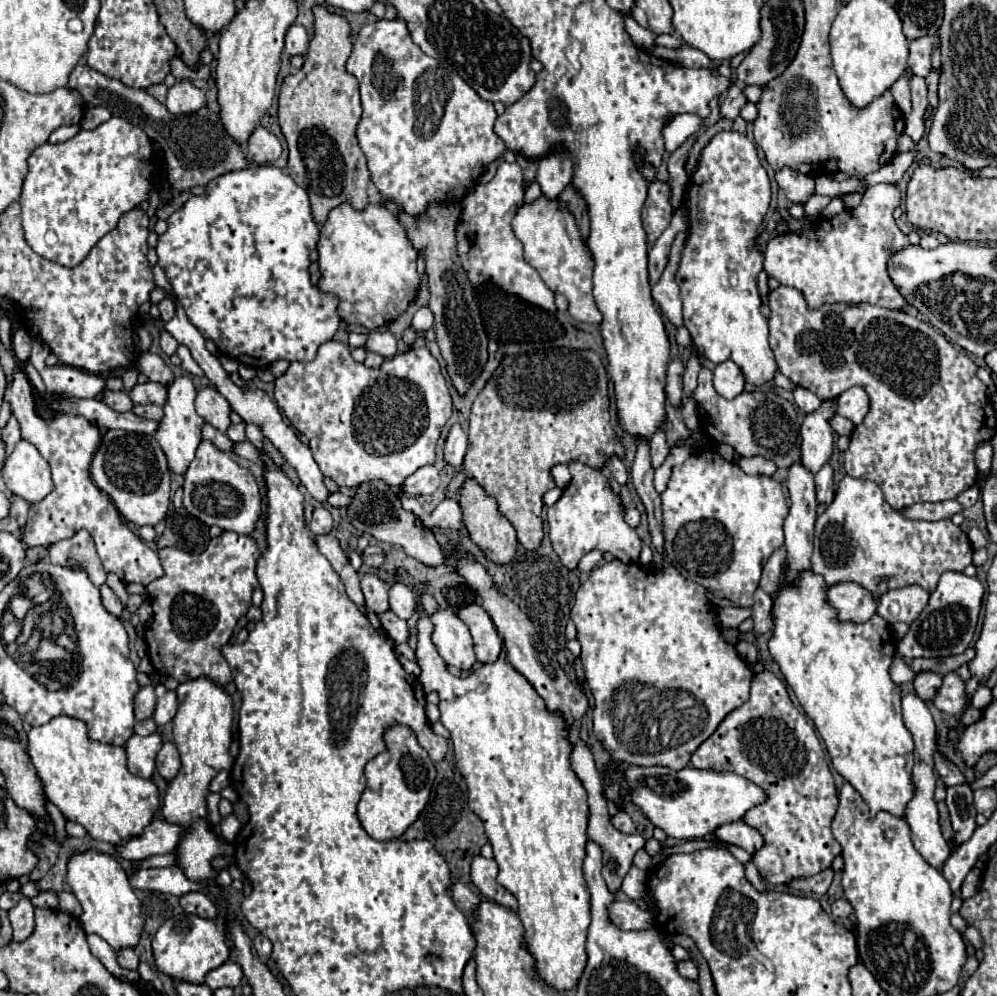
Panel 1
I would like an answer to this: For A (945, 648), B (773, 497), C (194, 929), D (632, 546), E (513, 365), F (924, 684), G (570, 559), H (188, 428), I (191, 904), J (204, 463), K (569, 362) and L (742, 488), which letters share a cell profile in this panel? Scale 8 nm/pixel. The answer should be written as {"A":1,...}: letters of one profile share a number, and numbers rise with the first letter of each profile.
{"A":1,"B":2,"C":3,"D":4,"E":5,"F":6,"G":4,"H":7,"I":8,"J":9,"K":5,"L":2}

